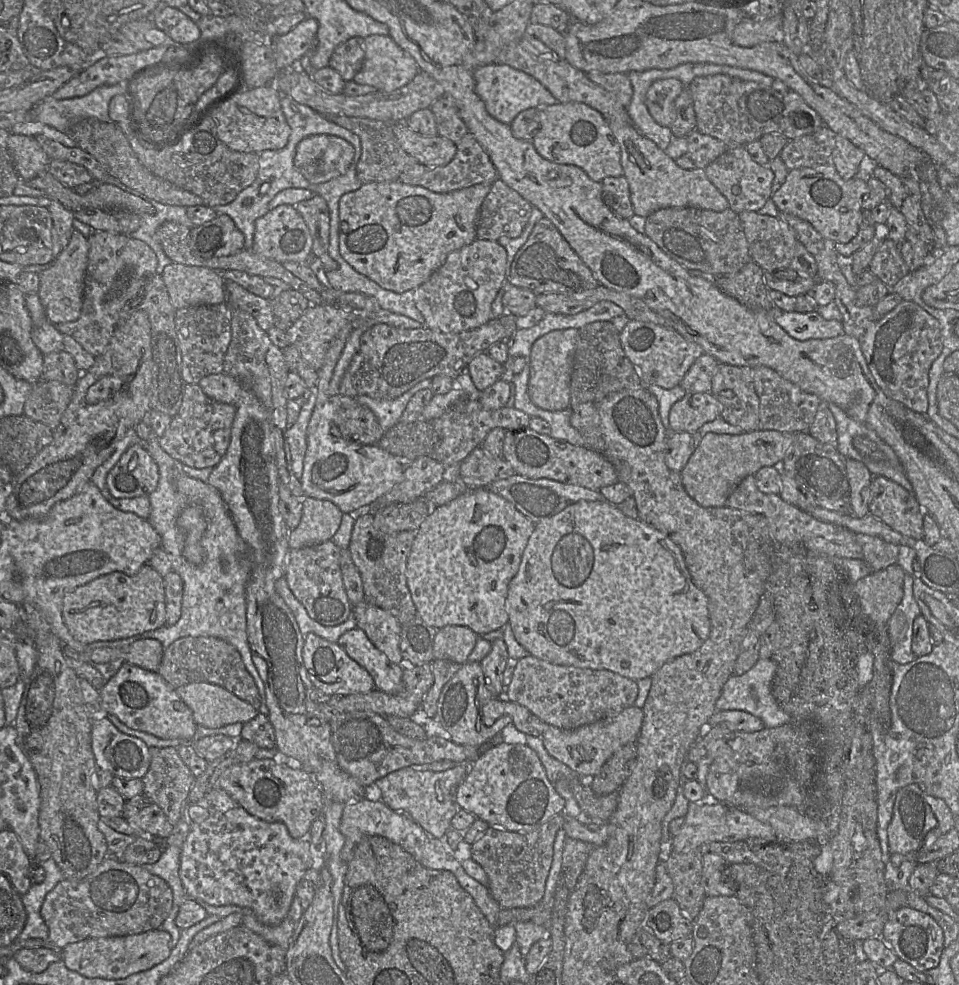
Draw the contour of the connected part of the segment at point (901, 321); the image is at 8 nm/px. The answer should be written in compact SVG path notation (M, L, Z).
M778 212L777 217L788 224L798 241L814 257L817 264L817 279L829 281L834 285L833 302L841 313L844 333L859 341L869 370L877 385L889 398L901 402L916 413L926 415L929 371L943 350L939 322L919 305L907 300L902 300L893 310L880 320L875 321L873 319L873 306L856 305L856 288L848 283L840 270L835 242L826 239L809 222L796 216Z

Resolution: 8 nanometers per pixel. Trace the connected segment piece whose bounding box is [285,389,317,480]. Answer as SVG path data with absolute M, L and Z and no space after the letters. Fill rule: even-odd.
M308 390L307 399L301 407L299 416L295 423L287 427L285 438L289 445L292 471L297 479L300 480L303 473L303 461L307 449L307 427L315 407L317 394L315 390Z

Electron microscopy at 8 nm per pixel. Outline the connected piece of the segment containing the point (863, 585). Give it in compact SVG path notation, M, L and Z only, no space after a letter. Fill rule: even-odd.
M898 563L874 571L853 584L863 611L878 625L887 626L903 598L906 572Z

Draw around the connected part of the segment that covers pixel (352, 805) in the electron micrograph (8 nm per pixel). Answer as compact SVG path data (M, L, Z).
M364 798L359 801L346 803L341 817L340 832L345 838L341 858L346 863L352 860L354 849L363 837L382 836L400 845L423 866L430 869L447 870L451 872L455 875L461 887L472 896L489 924L495 928L496 946L506 953L516 942L516 929L512 924L501 927L497 926L497 918L501 907L491 896L488 888L465 872L461 863L454 856L447 853L441 839L432 836L406 815L392 810L382 800Z

